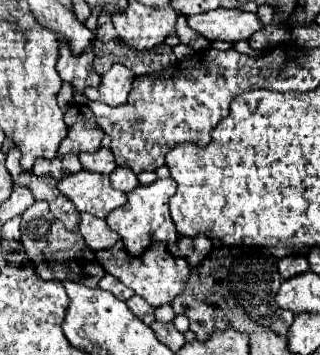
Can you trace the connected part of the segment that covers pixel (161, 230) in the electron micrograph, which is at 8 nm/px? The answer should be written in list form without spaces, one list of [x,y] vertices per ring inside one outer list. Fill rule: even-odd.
[[[166,177],[166,179],[156,179],[154,183],[142,187],[138,185],[136,191],[130,191],[128,193],[128,201],[126,205],[110,211],[110,215],[106,217],[106,223],[112,231],[116,231],[128,253],[132,255],[138,255],[140,251],[144,251],[150,243],[156,243],[156,241],[162,241],[162,243],[170,243],[174,239],[178,239],[178,231],[172,223],[172,217],[168,213],[168,201],[170,197],[176,193],[176,183],[172,177]]]

